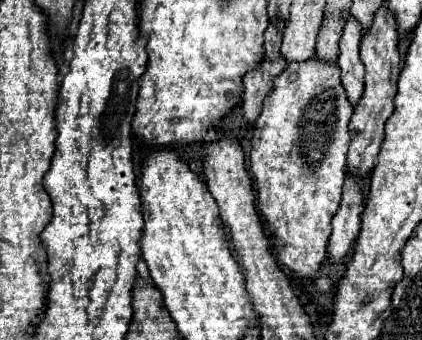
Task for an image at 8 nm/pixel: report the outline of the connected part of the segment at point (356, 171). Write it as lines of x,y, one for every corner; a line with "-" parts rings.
384,5
378,9
374,17
374,25
370,27
368,35
364,35
360,43
360,57
366,67
366,89
360,99
360,103
354,107
354,115
350,119
350,147
346,153
346,165
348,173
356,175
358,179
366,179
372,171
378,149
384,139
384,123
394,111
394,95
396,95
396,81
400,75
400,55
398,55
398,37
396,37
396,21
392,21
392,13
384,9

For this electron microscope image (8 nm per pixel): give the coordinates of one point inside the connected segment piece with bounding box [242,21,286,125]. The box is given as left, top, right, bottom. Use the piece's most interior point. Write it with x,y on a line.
257,84

